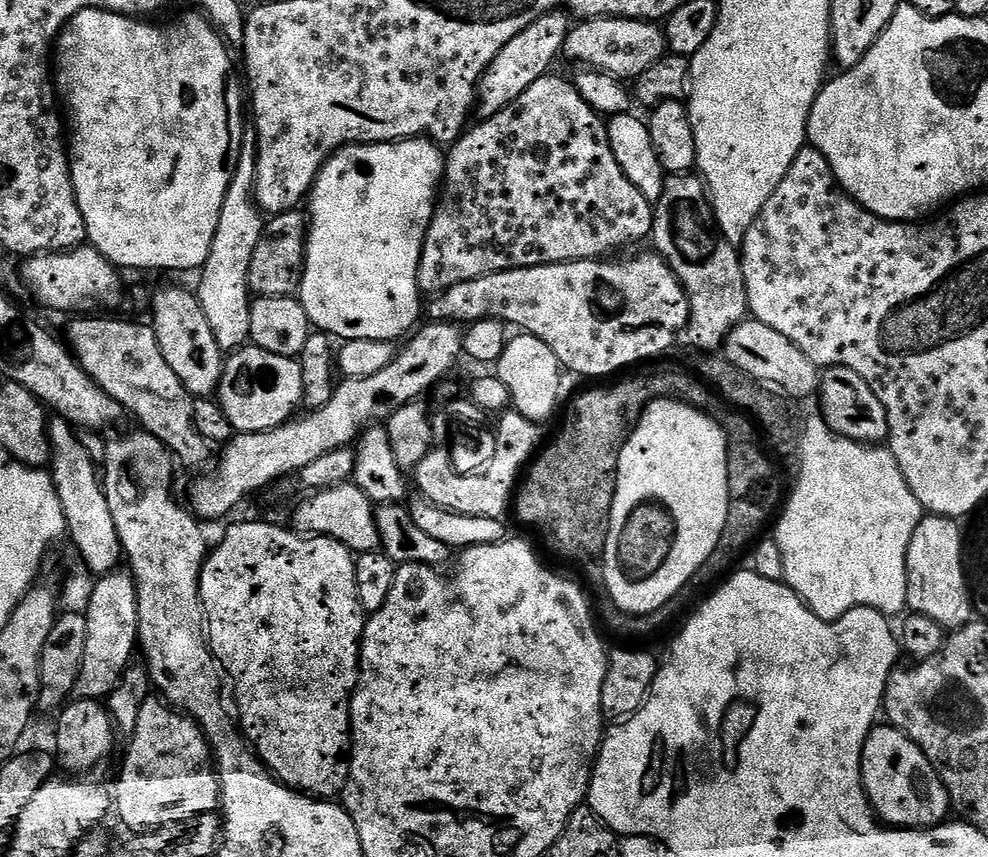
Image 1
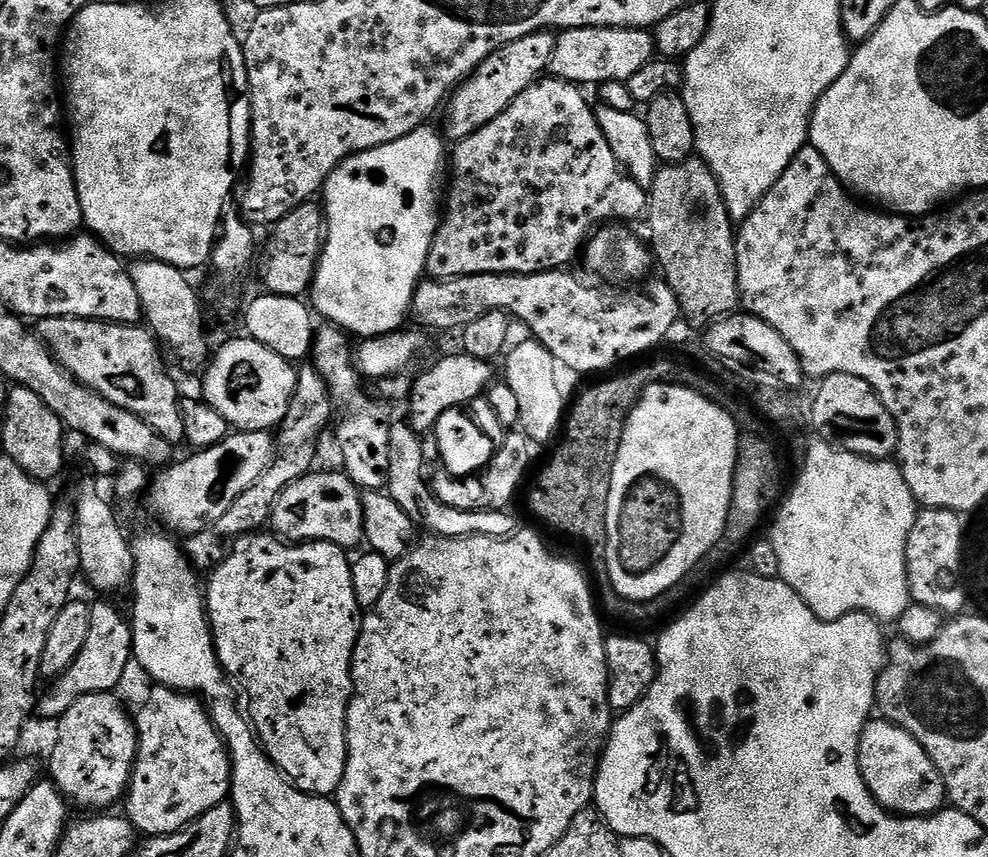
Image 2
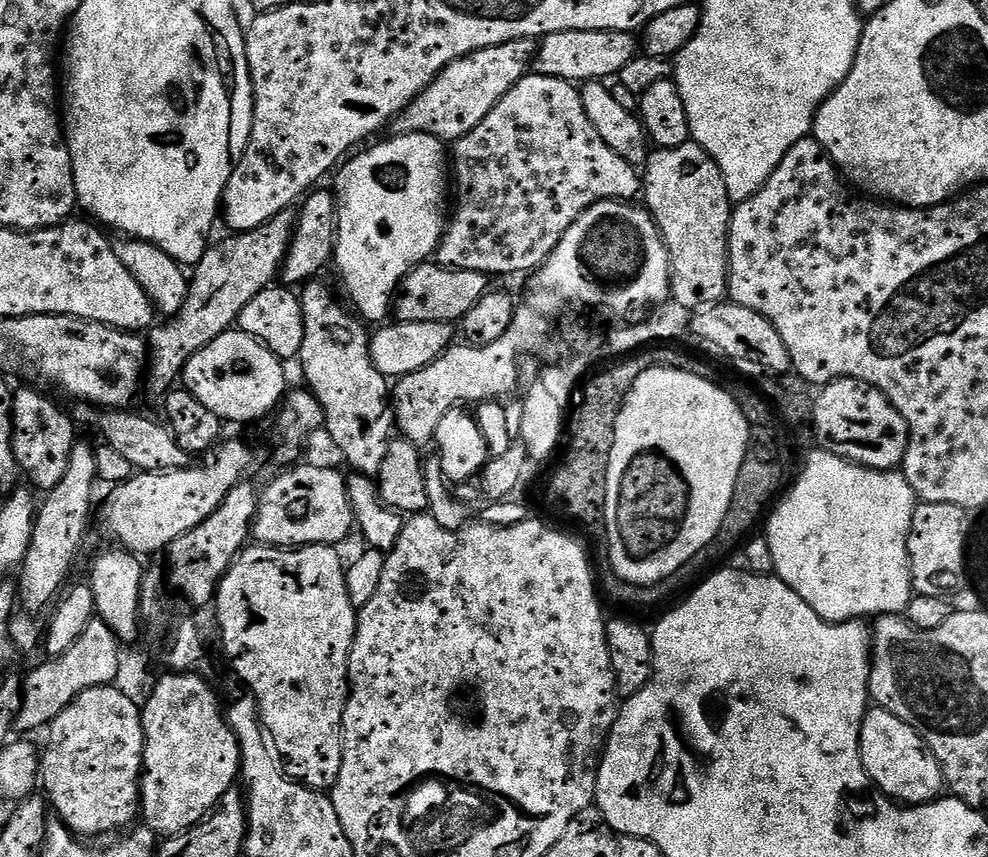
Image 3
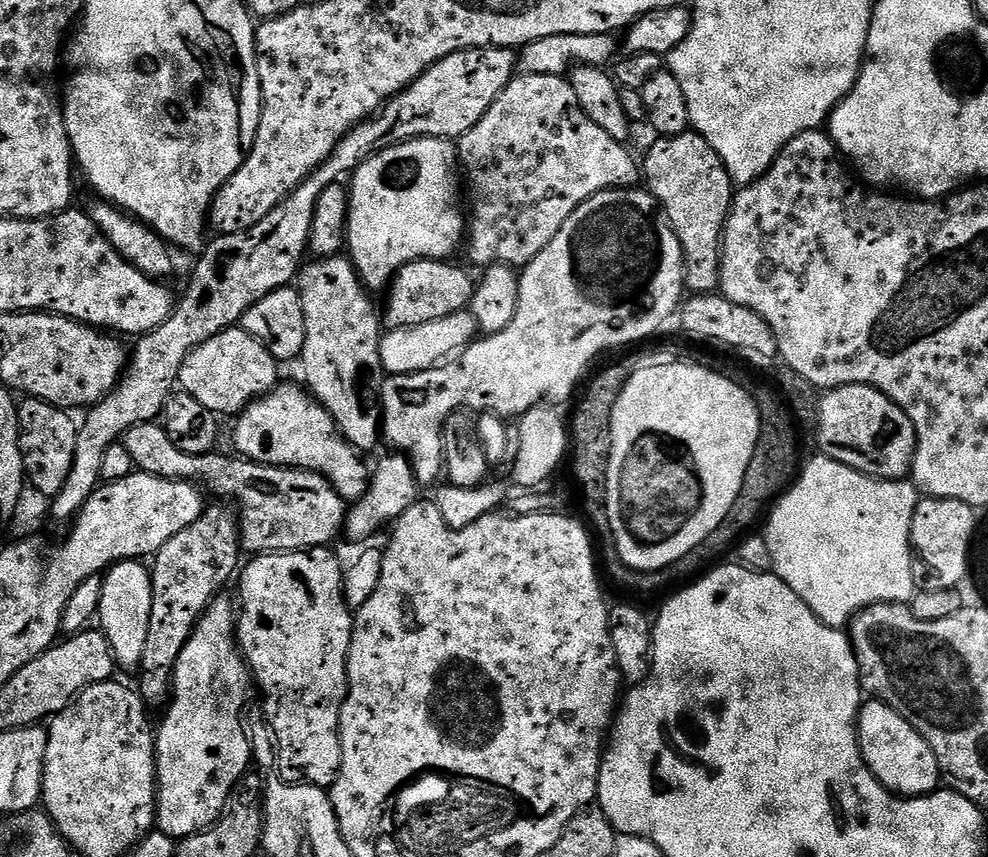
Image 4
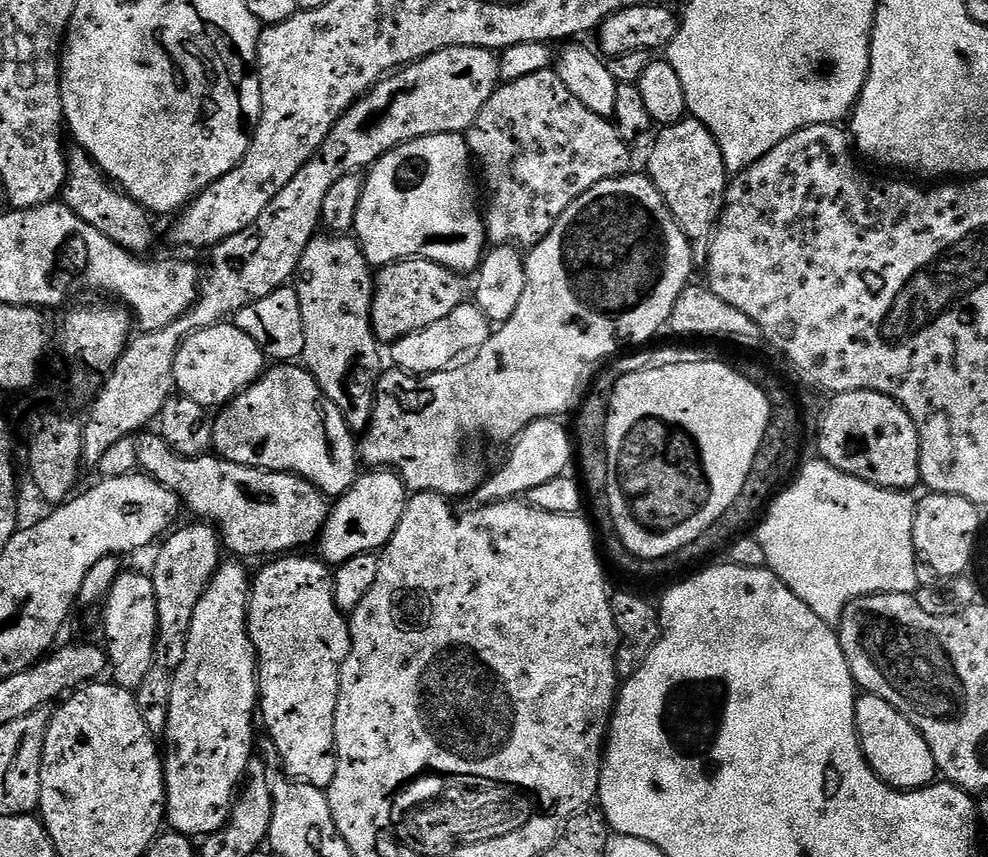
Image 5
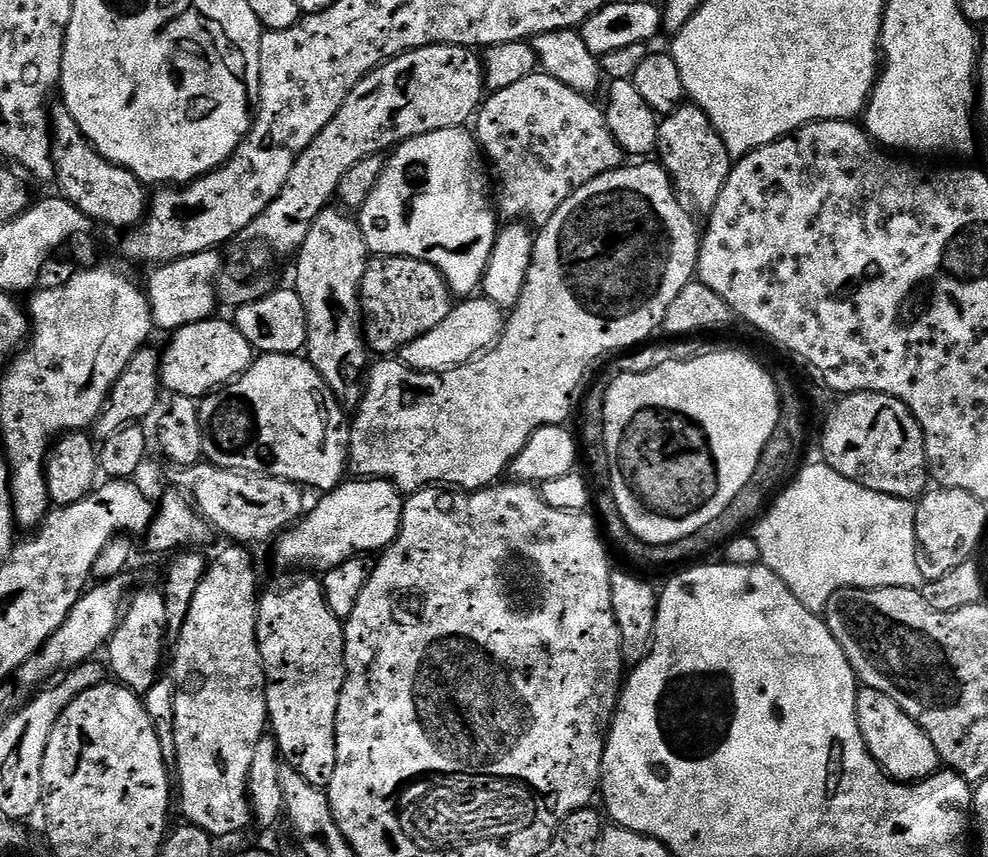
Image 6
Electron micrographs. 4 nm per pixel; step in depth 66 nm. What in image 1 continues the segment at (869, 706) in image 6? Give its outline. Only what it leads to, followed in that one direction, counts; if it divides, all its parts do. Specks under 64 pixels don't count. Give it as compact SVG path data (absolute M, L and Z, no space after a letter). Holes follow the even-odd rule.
M891 726L873 728L864 743L860 773L864 779L864 793L872 803L872 810L885 825L893 828L926 829L933 828L935 824L945 823L949 819L950 801L946 786L940 781L939 774L926 758L926 754L922 754L919 746L906 733Z

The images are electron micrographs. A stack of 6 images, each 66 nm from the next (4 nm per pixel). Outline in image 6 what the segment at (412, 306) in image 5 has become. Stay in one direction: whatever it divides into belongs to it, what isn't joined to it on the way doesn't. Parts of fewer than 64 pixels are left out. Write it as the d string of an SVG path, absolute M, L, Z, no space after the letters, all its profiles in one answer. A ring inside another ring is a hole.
M376 256L369 259L366 278L360 287L360 306L364 310L366 317L366 343L373 353L381 352L379 355L384 358L391 357L399 353L401 348L405 348L414 338L422 338L446 314L450 314L454 303L454 297L444 280L444 275L430 262L425 260L415 260L409 256Z

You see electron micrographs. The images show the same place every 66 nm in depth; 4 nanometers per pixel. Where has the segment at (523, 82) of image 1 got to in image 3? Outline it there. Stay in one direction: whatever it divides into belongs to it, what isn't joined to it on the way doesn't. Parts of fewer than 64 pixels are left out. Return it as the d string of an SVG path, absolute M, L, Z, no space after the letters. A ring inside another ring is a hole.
M535 39L515 40L498 46L490 46L486 50L471 52L461 60L456 60L446 66L436 75L436 81L414 102L405 112L400 113L394 121L397 133L426 132L429 136L445 142L455 142L462 139L498 102L520 81L529 75L533 67L538 44Z

